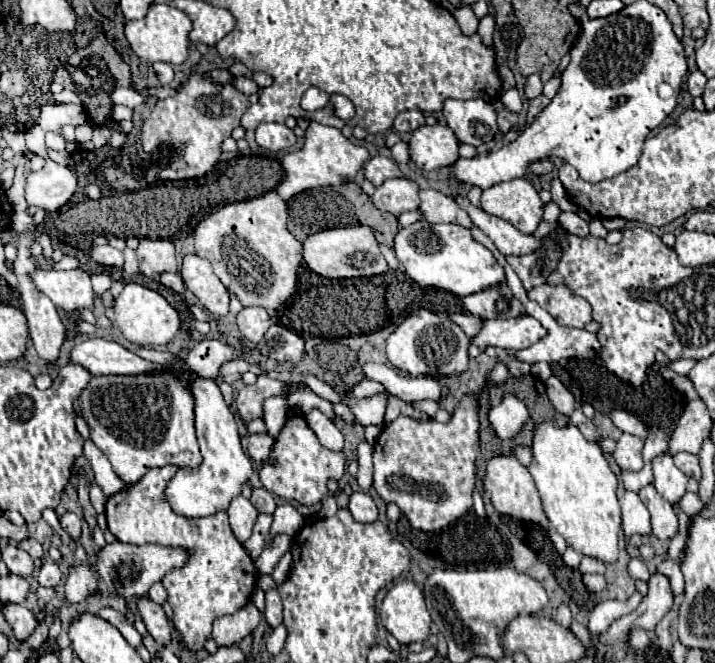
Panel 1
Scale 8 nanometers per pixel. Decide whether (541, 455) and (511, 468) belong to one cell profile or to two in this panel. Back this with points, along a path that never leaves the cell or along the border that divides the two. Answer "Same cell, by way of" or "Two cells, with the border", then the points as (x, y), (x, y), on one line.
Two cells, with the border (528, 467), (528, 472), (532, 475), (536, 488), (540, 493), (544, 514), (549, 520), (549, 526)

